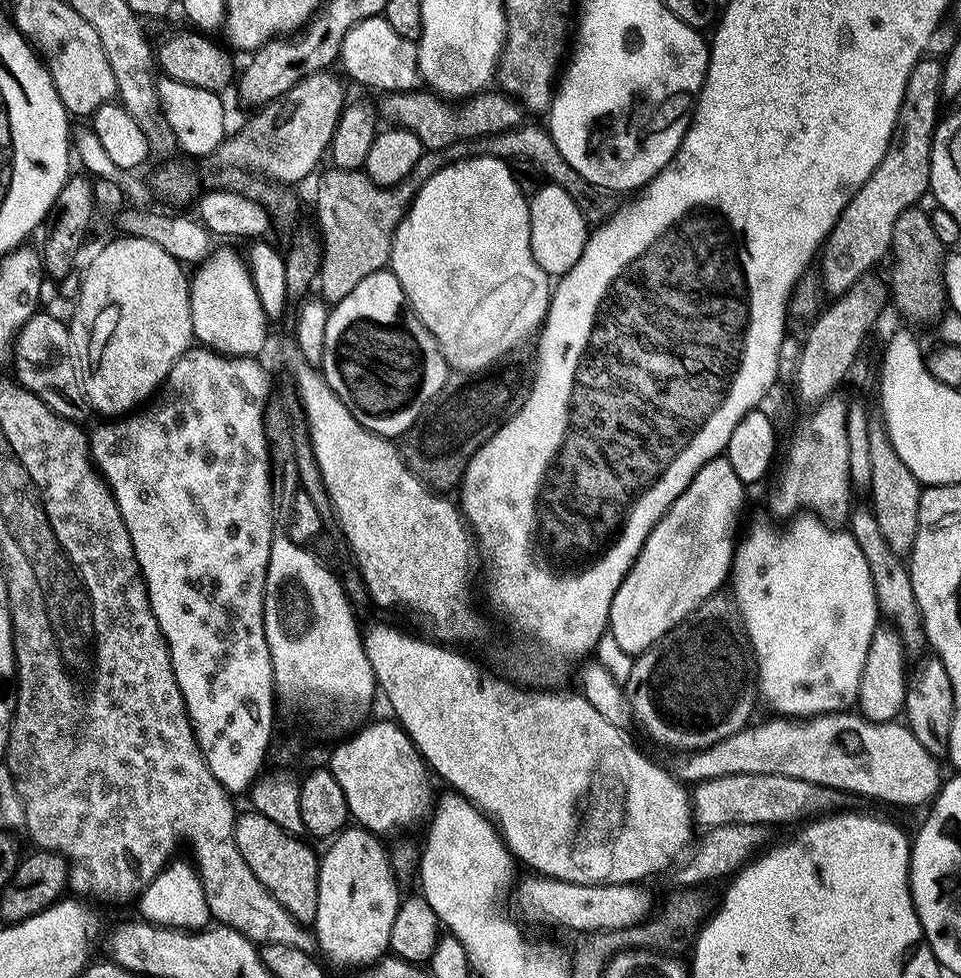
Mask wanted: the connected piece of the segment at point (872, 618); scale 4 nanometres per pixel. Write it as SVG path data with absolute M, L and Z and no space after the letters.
M797 514L791 517L783 526L784 529L775 528L772 524L756 524L744 536L744 541L737 543L734 548L734 555L732 558L732 567L730 569L730 585L732 584L732 592L730 591L731 599L734 601L736 611L740 613L740 623L744 625L744 631L748 634L748 641L752 644L752 652L756 656L756 678L758 681L758 692L764 700L773 708L777 717L799 717L811 718L814 716L824 716L827 712L843 712L851 709L857 703L857 696L859 694L859 680L862 678L862 668L866 663L867 650L870 649L870 642L877 626L880 622L880 611L877 606L876 591L873 589L873 579L870 578L870 566L866 563L866 558L863 557L862 550L858 550L858 542L854 542L851 531L844 530L839 532L838 529L828 529L823 519L816 514Z

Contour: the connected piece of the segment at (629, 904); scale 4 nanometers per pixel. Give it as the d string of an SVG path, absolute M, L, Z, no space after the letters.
M530 874L516 890L520 892L520 908L530 920L560 924L572 932L598 931L630 927L644 920L653 911L652 900L639 883L578 884Z

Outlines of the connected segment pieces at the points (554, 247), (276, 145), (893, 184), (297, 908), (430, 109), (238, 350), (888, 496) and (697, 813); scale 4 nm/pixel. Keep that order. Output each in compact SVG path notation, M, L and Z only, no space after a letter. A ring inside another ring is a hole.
M545 183L536 193L531 193L528 209L530 210L530 246L534 254L534 262L542 266L542 270L550 278L566 275L582 258L582 250L590 235L590 225L584 219L582 210L574 206L574 198L562 190L562 186Z
M325 70L302 78L286 94L284 116L273 124L260 116L256 124L242 129L237 136L229 135L214 153L215 159L220 159L228 168L245 168L268 180L281 180L284 186L306 179L319 166L320 159L325 159L346 105L344 84L334 73ZM272 128L276 131L276 140L272 137Z
M930 56L921 57L912 67L886 154L844 207L843 214L821 247L818 278L821 289L827 295L829 293L829 297L835 298L848 292L854 282L875 269L872 267L889 255L898 215L917 205L930 190L930 154L933 134L939 123L938 108L942 103L942 68L943 63Z
M248 810L245 816L243 813L236 821L236 843L240 845L240 852L246 858L250 870L258 874L263 873L264 863L267 860L273 860L276 863L277 878L284 880L280 884L280 892L275 893L276 900L295 920L312 922L315 921L318 906L316 893L318 856L317 853L312 853L302 841L303 839L289 836L288 833L276 827L274 822L270 822L270 818L261 816L255 810ZM256 840L260 840L257 848L255 848Z
M413 90L410 92L389 92L381 95L378 103L378 112L381 117L384 116L389 125L397 128L405 128L412 132L421 140L423 147L428 150L443 150L449 148L452 144L456 144L459 140L479 140L482 136L493 136L499 132L505 132L511 128L518 128L522 123L522 109L511 96L499 90L485 90L479 95L471 97L465 103L465 108L455 108L455 103L449 102L447 99L441 98L431 90Z
M217 247L193 272L196 272L190 276L193 337L222 356L259 357L268 340L270 321L263 312L245 257L232 248Z
M869 419L867 434L869 435L871 484L868 492L870 497L872 496L870 511L874 514L874 518L878 518L878 530L882 530L882 538L890 542L890 550L894 550L897 556L904 558L911 553L914 546L922 486L894 450L888 431L879 419Z
M736 773L733 776L703 780L691 790L690 811L699 823L701 820L708 828L717 828L723 824L782 824L786 820L796 820L799 816L807 817L821 810L835 809L838 799L834 788L824 788L821 784L811 784L790 777L754 773Z

